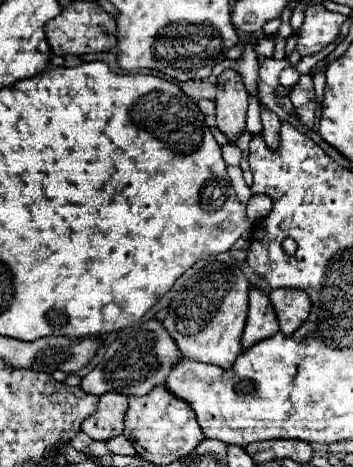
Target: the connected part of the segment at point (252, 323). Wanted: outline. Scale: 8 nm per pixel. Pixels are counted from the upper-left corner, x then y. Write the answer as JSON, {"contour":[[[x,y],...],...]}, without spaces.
{"contour":[[[252,286],[250,288],[250,310],[248,310],[242,346],[250,348],[254,342],[274,336],[276,332],[278,332],[278,320],[276,320],[276,312],[272,308],[270,298],[260,288]]]}

